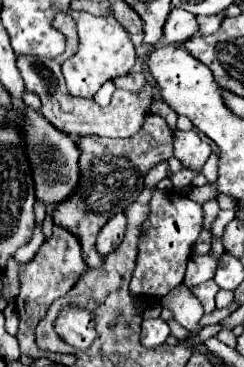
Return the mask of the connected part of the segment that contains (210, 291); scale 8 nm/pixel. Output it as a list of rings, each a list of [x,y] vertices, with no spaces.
[[[208,280],[208,282],[198,284],[198,286],[192,288],[192,294],[200,300],[200,304],[204,306],[204,312],[206,312],[206,314],[210,314],[210,312],[216,308],[216,306],[214,306],[214,296],[216,296],[218,290],[220,290],[220,288],[218,288],[218,284],[216,284],[214,280]]]

